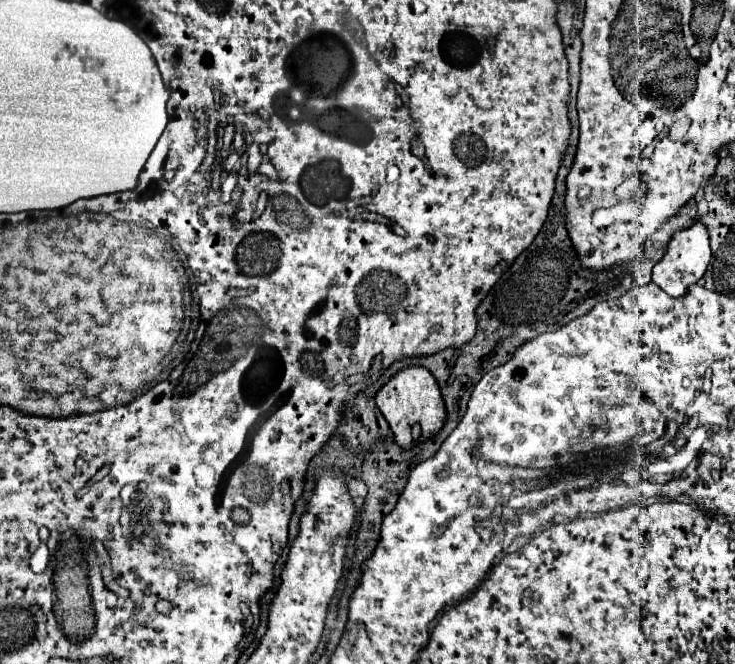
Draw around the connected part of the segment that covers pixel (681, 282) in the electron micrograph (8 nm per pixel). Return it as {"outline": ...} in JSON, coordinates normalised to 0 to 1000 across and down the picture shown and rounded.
{"outline":[[[943,336],[940,342],[929,342],[918,348],[918,354],[913,354],[902,390],[888,402],[888,426],[894,426],[913,447],[927,447],[937,429],[948,426],[956,417],[965,393],[967,393],[965,348],[956,336]]]}

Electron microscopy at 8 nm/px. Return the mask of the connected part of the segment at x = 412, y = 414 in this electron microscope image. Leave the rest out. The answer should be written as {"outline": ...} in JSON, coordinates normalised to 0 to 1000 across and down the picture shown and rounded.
{"outline":[[[556,550],[546,556],[516,586],[516,592],[510,595],[510,604],[516,619],[524,625],[527,637],[532,640],[537,664],[551,676],[559,673],[565,664],[576,664],[592,655],[603,643],[605,613],[603,613],[600,589],[592,568],[578,553]]]}

